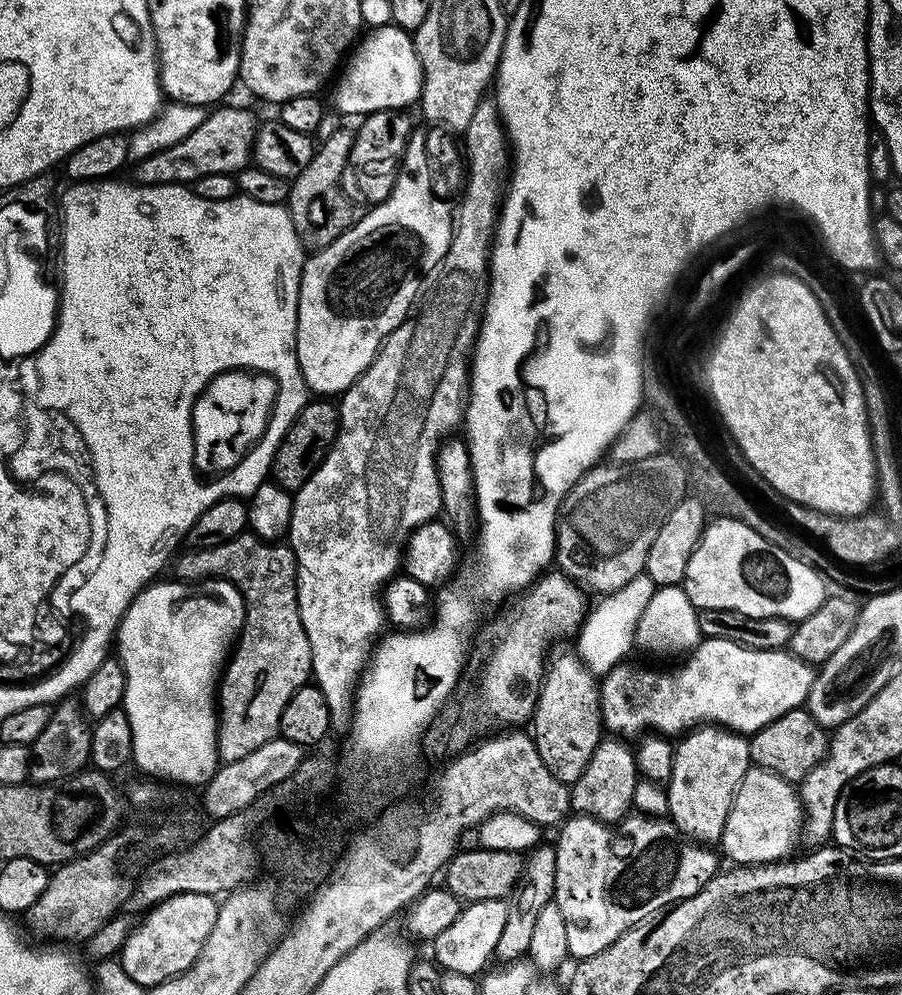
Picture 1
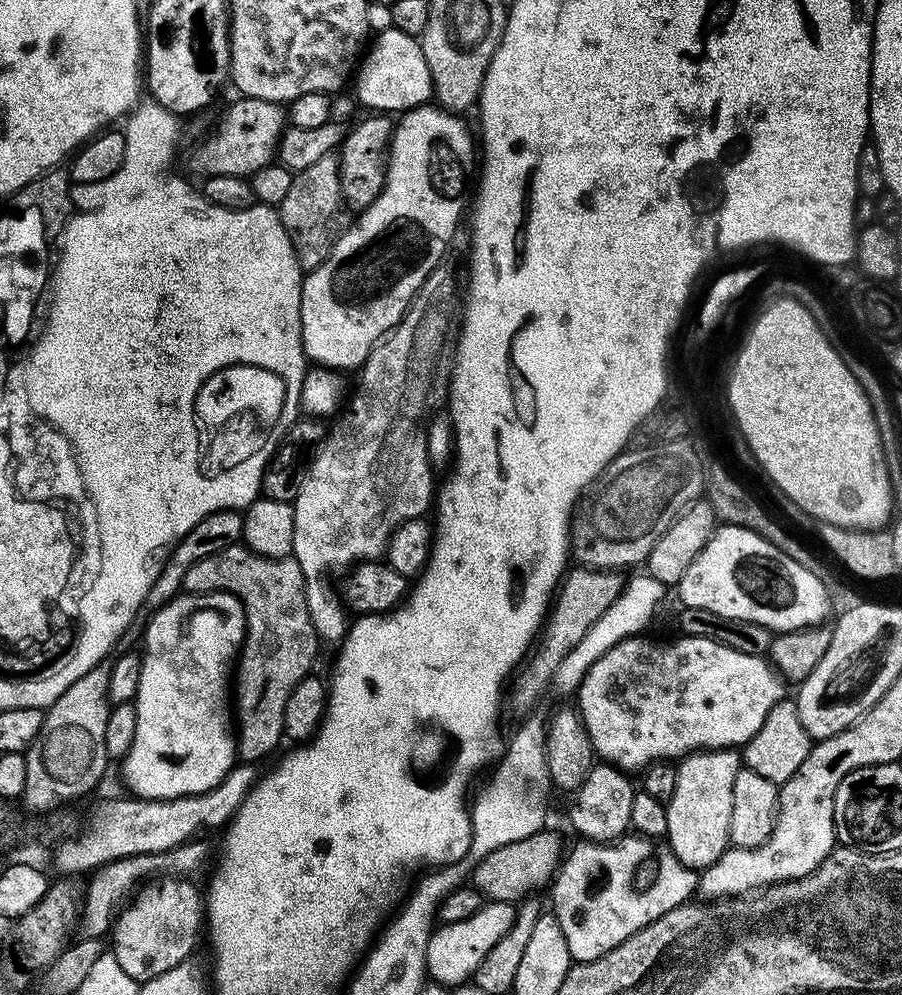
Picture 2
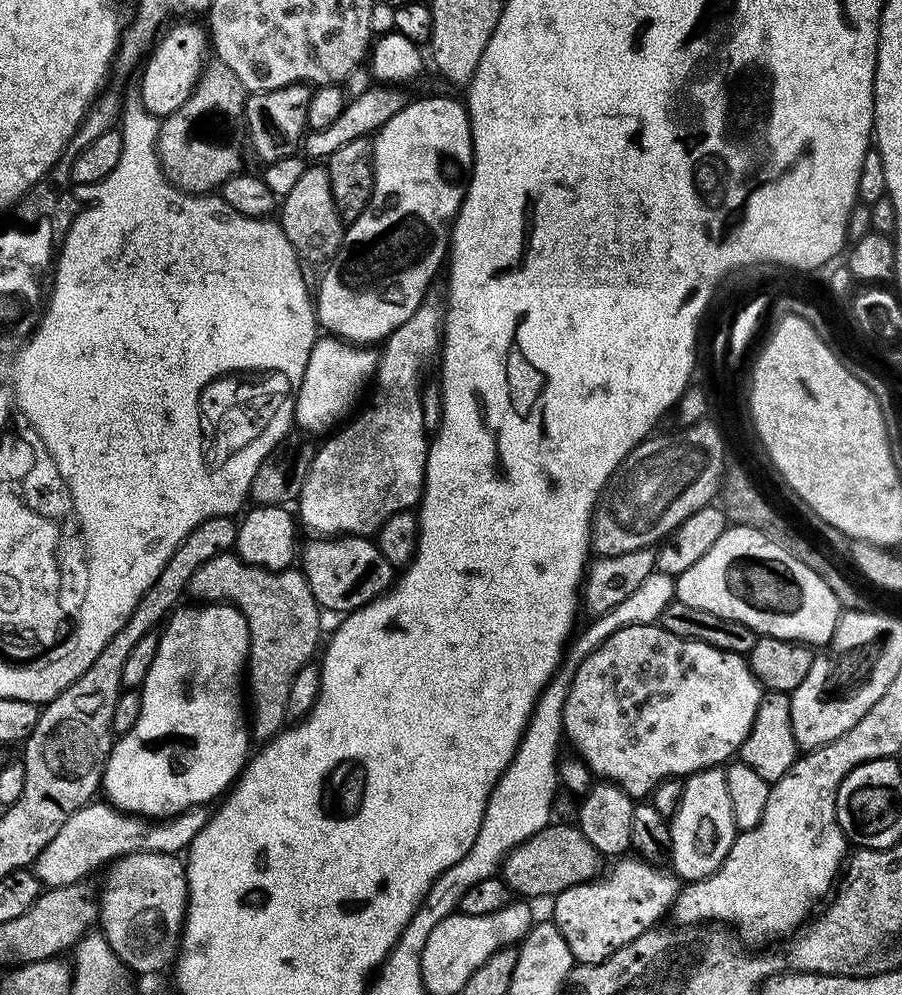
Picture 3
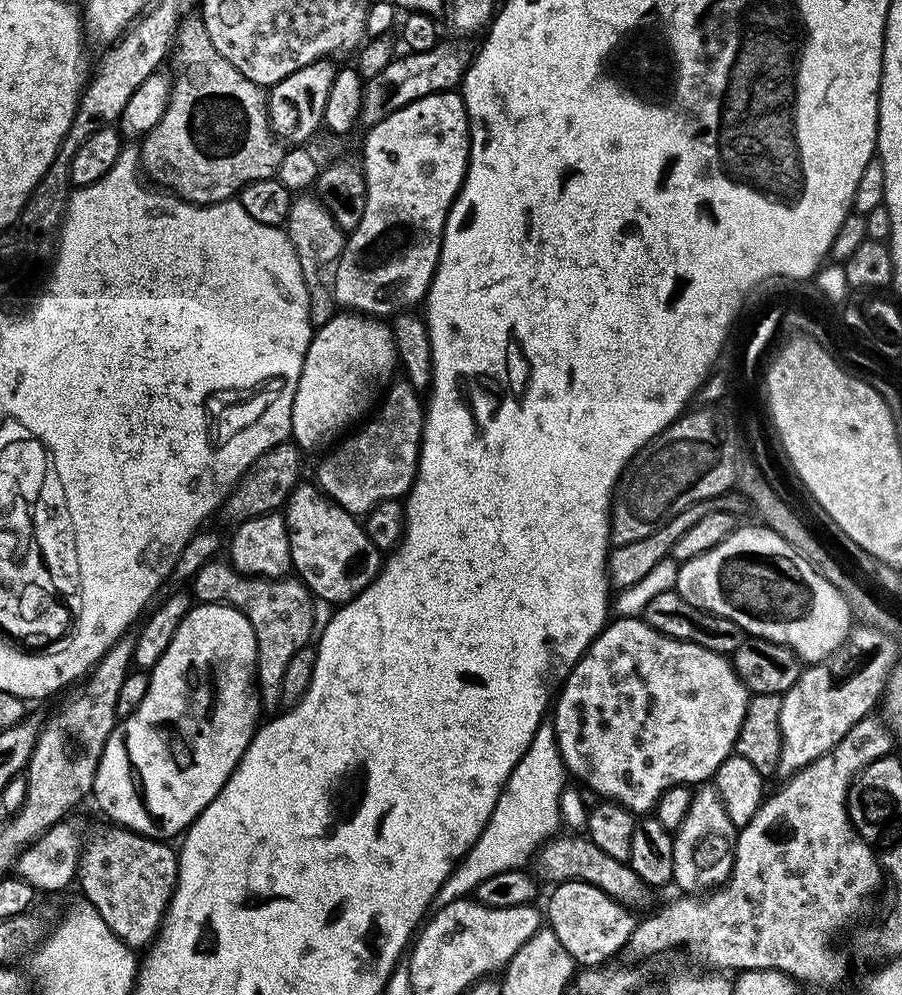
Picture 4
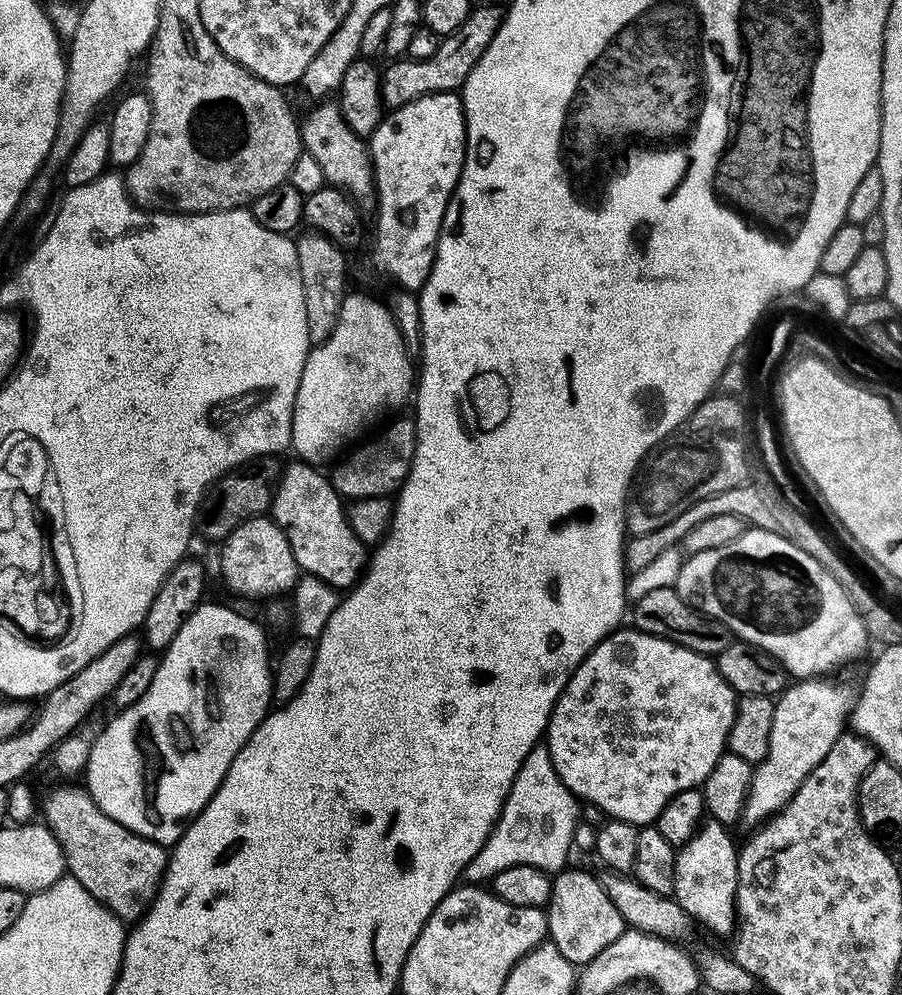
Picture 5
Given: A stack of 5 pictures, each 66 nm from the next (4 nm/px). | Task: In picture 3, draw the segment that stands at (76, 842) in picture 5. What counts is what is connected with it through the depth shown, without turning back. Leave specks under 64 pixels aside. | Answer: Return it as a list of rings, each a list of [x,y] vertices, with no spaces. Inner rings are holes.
[[[130,852],[125,856],[117,856],[107,865],[106,870],[108,873],[104,876],[104,885],[98,888],[98,928],[106,942],[125,969],[133,968],[136,972],[160,972],[167,964],[169,967],[178,951],[180,933],[184,927],[184,911],[188,908],[188,870],[185,861],[179,855],[170,852]]]

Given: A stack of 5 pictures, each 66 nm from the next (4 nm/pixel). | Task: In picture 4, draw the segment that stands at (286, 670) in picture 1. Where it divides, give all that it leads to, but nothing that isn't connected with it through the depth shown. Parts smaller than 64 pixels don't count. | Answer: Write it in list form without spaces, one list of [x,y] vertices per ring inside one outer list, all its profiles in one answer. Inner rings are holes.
[[[213,558],[203,564],[190,580],[190,592],[201,604],[228,604],[237,608],[254,626],[256,639],[256,683],[265,709],[280,704],[282,678],[290,658],[309,647],[313,639],[312,606],[314,597],[298,578],[268,579],[238,571],[231,563]]]

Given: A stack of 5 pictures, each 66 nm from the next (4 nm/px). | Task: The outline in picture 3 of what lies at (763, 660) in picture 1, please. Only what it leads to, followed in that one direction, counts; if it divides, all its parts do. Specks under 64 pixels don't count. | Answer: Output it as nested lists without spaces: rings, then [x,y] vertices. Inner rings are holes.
[[[659,623],[631,624],[610,634],[610,638],[606,638],[606,642],[598,645],[576,667],[576,673],[572,676],[570,694],[566,698],[564,707],[564,734],[567,743],[570,742],[576,747],[573,748],[575,755],[586,762],[593,777],[616,784],[625,794],[633,798],[648,798],[664,780],[687,778],[707,768],[727,765],[739,753],[742,742],[746,742],[746,734],[750,734],[750,726],[754,726],[754,714],[758,714],[761,695],[761,684],[749,668],[747,659],[741,653],[723,652],[721,648],[715,648],[706,642],[670,634],[670,630],[660,627]]]

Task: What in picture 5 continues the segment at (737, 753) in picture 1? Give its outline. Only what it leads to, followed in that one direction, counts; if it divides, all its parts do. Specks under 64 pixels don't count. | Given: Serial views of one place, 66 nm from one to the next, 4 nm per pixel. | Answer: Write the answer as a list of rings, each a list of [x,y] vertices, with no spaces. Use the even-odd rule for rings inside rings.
[[[709,819],[686,843],[679,845],[674,870],[674,898],[697,925],[705,924],[712,932],[724,936],[737,927],[736,887],[738,886],[738,844],[732,841],[730,828]]]

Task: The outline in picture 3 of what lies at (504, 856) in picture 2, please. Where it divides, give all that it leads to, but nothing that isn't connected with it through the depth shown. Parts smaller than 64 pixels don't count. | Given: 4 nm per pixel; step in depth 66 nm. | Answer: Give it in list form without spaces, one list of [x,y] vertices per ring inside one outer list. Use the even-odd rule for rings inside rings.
[[[550,822],[538,834],[526,838],[526,842],[512,848],[505,856],[502,865],[502,879],[517,897],[532,898],[528,896],[548,896],[554,898],[562,890],[570,886],[585,884],[595,880],[605,871],[606,860],[601,856],[586,834],[575,823],[556,824]]]

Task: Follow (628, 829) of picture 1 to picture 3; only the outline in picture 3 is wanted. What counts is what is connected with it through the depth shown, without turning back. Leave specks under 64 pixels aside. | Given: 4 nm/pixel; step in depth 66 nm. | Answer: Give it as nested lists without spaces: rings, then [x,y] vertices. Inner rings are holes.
[[[620,858],[599,878],[570,886],[551,901],[551,919],[562,930],[573,961],[601,964],[622,946],[634,942],[644,932],[661,923],[660,916],[669,915],[672,903],[682,887],[671,871],[661,870],[643,858]]]

